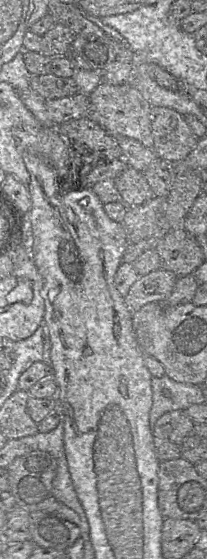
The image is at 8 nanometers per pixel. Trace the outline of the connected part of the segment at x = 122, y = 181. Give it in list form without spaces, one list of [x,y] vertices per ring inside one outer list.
[[[130,166],[114,180],[121,201],[126,206],[138,206],[154,197],[143,173]]]

